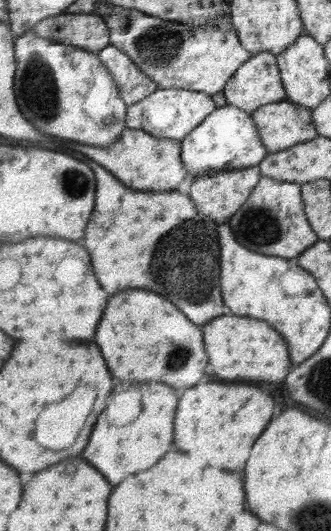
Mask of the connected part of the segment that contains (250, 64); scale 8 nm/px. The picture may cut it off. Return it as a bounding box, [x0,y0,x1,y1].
[221,51,285,113]

